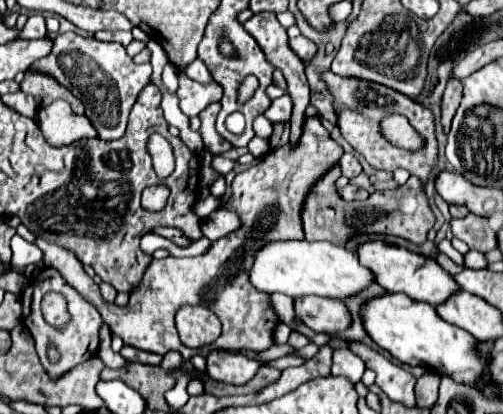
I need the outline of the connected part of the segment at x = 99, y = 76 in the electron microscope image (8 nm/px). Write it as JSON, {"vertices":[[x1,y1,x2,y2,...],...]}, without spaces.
{"vertices":[[74,32,58,34,54,38,52,52,34,62,30,70,52,74,62,86,66,86,76,98,80,98,86,106,86,116,92,120,102,140,118,140,124,136,130,108,134,106,142,88,150,84,152,74,152,66,134,64,134,60,126,54,124,46,116,42,84,38]]}

